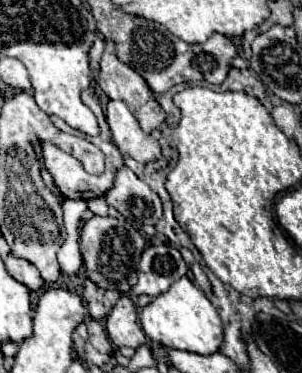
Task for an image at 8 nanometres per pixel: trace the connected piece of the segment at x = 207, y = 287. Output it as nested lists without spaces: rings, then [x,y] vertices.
[[[195,262],[193,264],[193,276],[195,276],[195,284],[205,292],[205,296],[211,296],[211,282],[207,280],[207,276],[205,276],[205,272],[201,270],[201,266]]]

